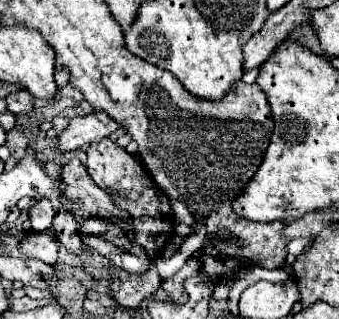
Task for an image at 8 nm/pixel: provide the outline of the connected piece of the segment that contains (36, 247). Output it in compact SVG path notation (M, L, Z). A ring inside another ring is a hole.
M52 229L44 233L34 233L34 231L26 233L26 237L20 241L20 249L26 253L26 257L40 259L48 265L52 265L58 257L58 241Z

